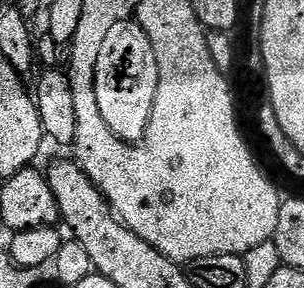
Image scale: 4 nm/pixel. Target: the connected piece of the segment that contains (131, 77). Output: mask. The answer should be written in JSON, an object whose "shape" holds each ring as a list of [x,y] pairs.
{"shape":[[[133,18],[117,19],[107,30],[106,39],[100,42],[96,61],[96,99],[104,122],[126,142],[142,141],[157,92],[158,60],[145,27]]]}

